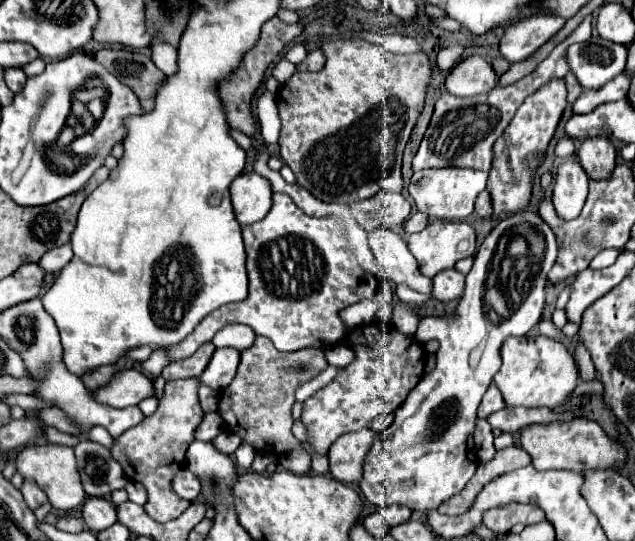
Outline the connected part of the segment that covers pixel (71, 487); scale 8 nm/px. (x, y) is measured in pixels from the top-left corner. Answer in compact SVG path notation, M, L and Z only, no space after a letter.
M50 443L48 445L28 445L18 453L16 467L24 479L34 479L40 485L40 489L48 495L48 501L52 503L54 509L70 511L86 499L86 491L82 487L80 473L76 469L76 459L74 459L72 447L50 445Z

